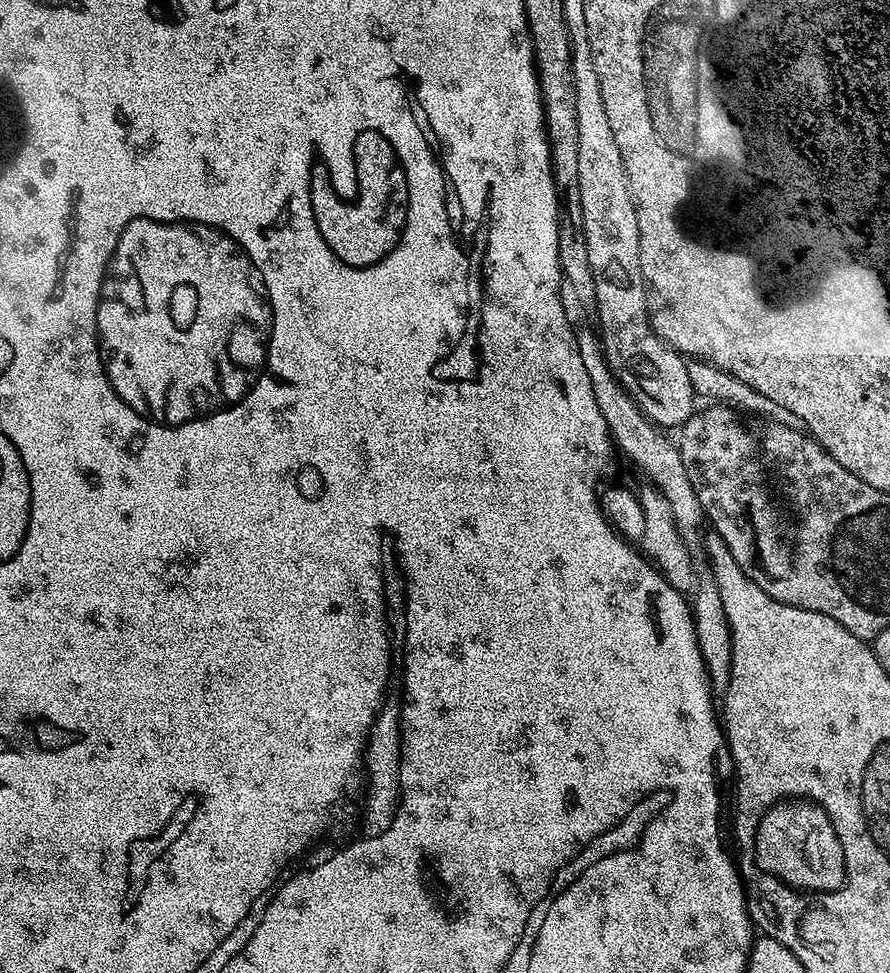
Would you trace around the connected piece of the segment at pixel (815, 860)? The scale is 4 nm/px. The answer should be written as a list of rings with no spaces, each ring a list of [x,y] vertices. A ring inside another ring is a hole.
[[[804,798],[775,804],[759,822],[753,848],[755,867],[800,891],[835,892],[845,880],[845,852],[823,807]]]

